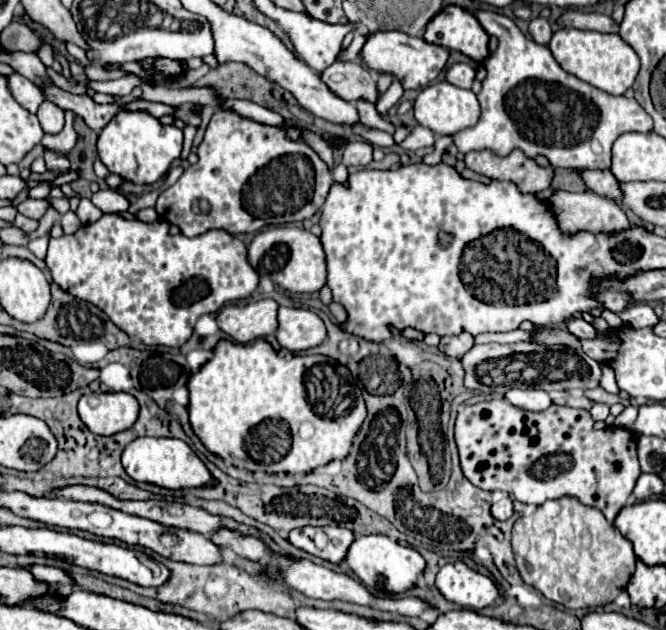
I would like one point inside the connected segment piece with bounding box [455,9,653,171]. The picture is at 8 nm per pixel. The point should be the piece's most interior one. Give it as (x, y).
(529, 102)

